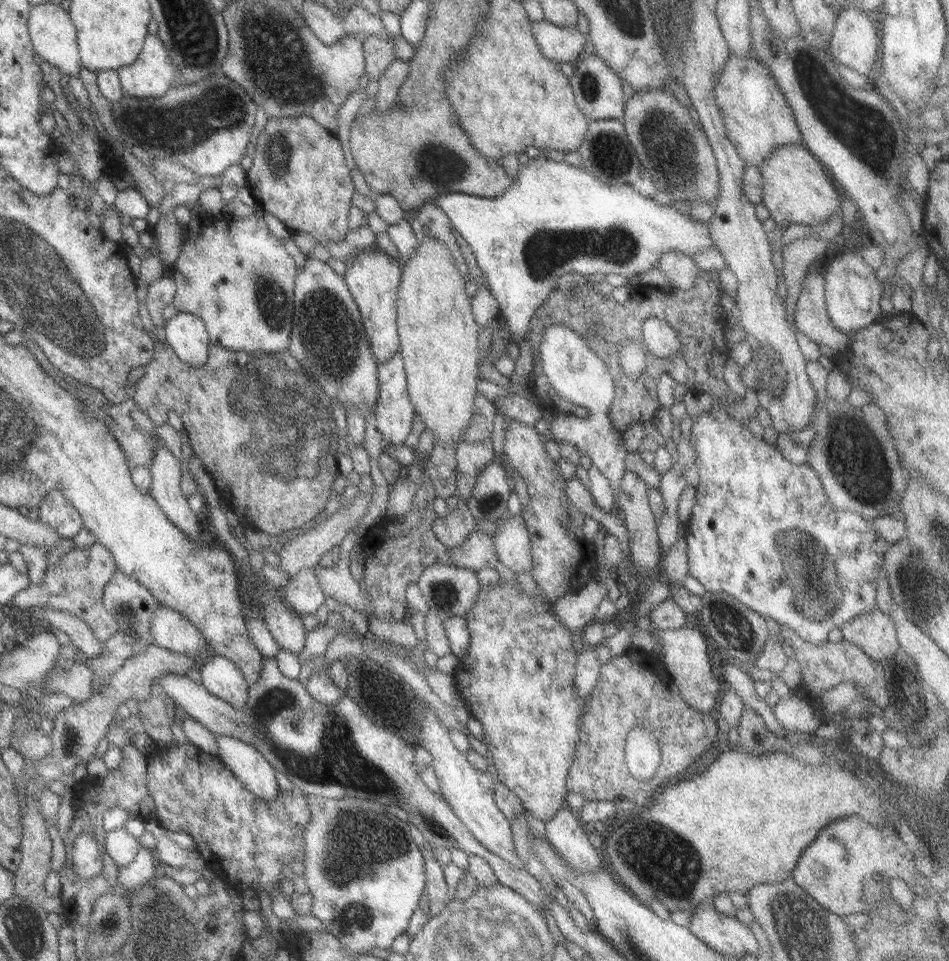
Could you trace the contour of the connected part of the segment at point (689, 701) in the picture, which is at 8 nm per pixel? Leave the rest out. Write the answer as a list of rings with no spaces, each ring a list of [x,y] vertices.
[[[683,626],[673,630],[659,631],[655,635],[662,652],[660,661],[671,676],[672,685],[678,691],[678,697],[693,710],[713,713],[723,685],[715,680],[711,673],[709,656],[705,652],[707,644],[703,635],[699,630]]]

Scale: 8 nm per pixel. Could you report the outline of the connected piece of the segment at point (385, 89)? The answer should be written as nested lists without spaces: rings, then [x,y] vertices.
[[[393,59],[377,78],[377,92],[373,96],[375,110],[386,111],[395,100],[401,83],[410,72],[408,61]]]

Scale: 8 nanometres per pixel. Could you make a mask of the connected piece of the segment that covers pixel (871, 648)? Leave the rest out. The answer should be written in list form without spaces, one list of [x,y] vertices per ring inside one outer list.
[[[877,608],[840,626],[841,639],[851,642],[871,661],[882,663],[897,653],[896,630],[888,615]]]

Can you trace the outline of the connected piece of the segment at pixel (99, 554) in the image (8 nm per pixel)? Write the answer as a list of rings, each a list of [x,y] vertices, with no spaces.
[[[97,543],[82,548],[75,547],[59,557],[60,560],[55,567],[49,566],[45,569],[40,584],[29,584],[15,593],[9,602],[9,609],[20,610],[37,605],[70,612],[85,622],[102,645],[118,630],[117,623],[102,605],[102,590],[116,569],[113,559],[109,551]]]

